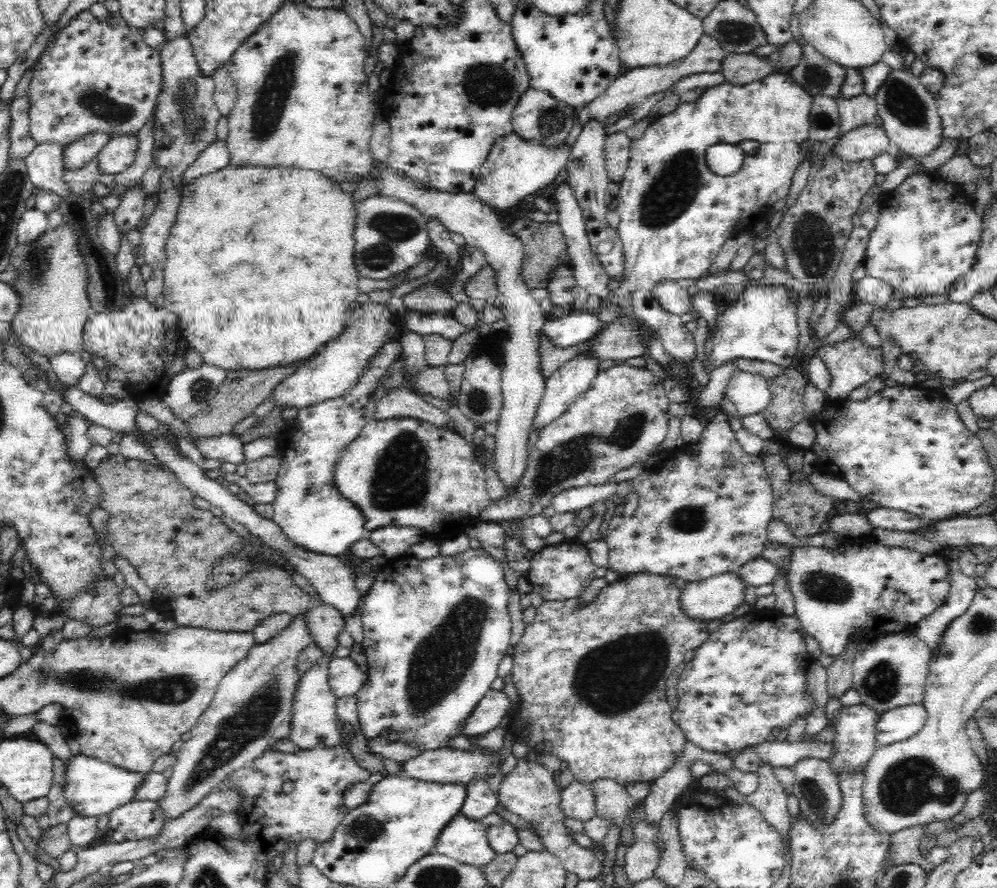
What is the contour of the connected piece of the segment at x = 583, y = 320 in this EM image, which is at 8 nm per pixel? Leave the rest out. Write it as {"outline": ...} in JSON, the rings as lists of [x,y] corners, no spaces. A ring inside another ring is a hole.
{"outline":[[[567,311],[562,316],[546,319],[542,331],[556,347],[569,348],[596,337],[605,326],[595,313]]]}

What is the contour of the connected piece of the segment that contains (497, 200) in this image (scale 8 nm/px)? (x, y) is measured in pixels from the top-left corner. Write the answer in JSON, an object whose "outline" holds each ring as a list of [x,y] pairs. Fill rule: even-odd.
{"outline":[[[508,133],[492,145],[486,162],[480,168],[481,175],[474,184],[472,194],[498,212],[512,209],[519,206],[528,196],[536,196],[550,184],[554,184],[556,176],[565,169],[570,153],[570,147],[566,144],[548,148],[524,141],[514,133]]]}

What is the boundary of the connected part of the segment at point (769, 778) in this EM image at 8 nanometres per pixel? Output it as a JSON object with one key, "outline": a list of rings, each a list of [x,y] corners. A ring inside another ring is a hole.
{"outline":[[[767,762],[756,768],[759,785],[755,792],[744,798],[746,804],[754,807],[764,815],[766,822],[770,823],[781,834],[784,842],[788,842],[790,830],[790,814],[788,811],[787,793],[775,777],[775,767]]]}

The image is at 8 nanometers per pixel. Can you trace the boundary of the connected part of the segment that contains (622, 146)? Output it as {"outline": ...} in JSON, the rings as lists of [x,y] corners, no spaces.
{"outline":[[[612,133],[605,140],[605,163],[610,182],[620,184],[629,165],[631,139],[626,133]]]}

